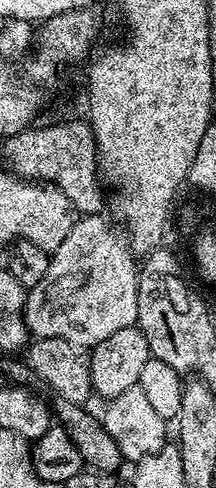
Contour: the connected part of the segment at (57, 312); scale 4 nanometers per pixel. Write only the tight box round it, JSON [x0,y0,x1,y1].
[24,215,138,350]

